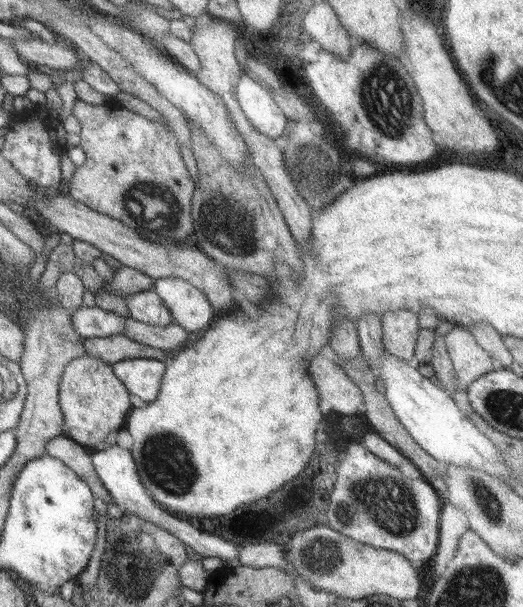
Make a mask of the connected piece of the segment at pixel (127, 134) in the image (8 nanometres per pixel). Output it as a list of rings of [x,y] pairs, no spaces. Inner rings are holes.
[[[75,99],[73,116],[82,125],[80,143],[87,159],[84,165],[76,166],[73,177],[69,180],[69,193],[79,203],[107,214],[139,232],[141,236],[160,244],[184,244],[189,233],[195,233],[191,217],[191,199],[195,191],[195,181],[191,178],[187,166],[181,157],[176,136],[163,124],[147,119],[130,109],[109,107],[109,105],[92,105]]]

